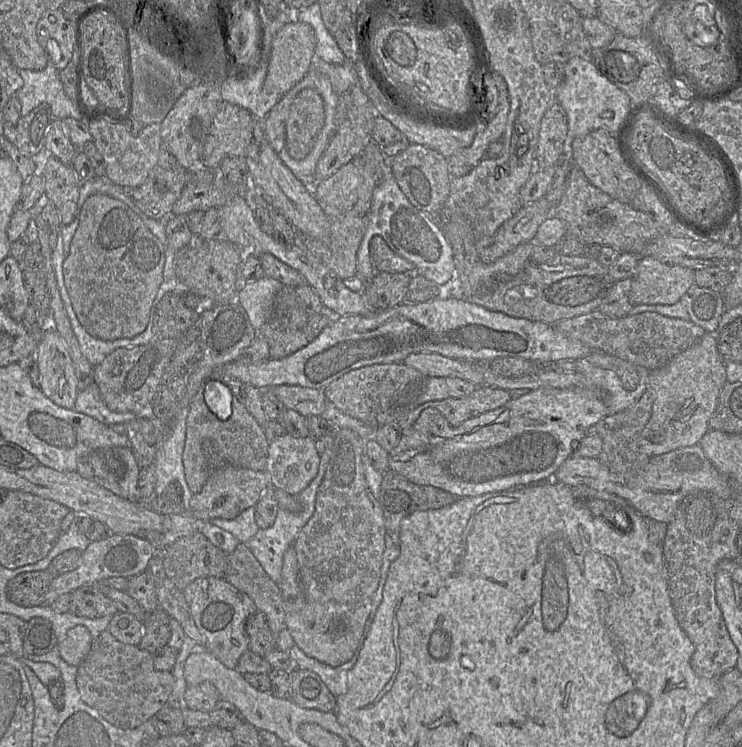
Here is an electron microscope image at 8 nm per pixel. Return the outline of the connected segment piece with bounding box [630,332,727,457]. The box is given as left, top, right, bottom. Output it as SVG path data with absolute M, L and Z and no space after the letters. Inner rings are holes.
M707 332L664 366L650 372L649 386L655 392L651 417L640 434L630 443L630 448L637 453L653 457L698 444L709 430L709 420L717 408L720 392L726 383L726 368L718 352L716 336Z

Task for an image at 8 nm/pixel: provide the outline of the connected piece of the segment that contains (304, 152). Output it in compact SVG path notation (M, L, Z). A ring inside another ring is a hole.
M303 89L293 102L286 121L286 149L290 157L303 160L311 152L323 125L321 95L315 89Z

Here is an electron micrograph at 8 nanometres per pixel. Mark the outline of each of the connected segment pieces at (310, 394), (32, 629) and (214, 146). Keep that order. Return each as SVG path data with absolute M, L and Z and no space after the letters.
M278 385L271 390L286 409L294 410L304 417L320 416L326 408L327 398L322 389Z
M34 617L25 622L23 637L23 656L33 660L33 657L50 652L57 645L52 624L42 618Z
M221 101L217 105L198 169L218 171L224 158L245 157L253 138L255 122L256 118L248 110Z

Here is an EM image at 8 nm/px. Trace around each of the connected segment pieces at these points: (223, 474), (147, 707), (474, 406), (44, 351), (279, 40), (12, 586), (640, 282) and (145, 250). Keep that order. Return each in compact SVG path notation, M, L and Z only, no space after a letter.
M223 467L211 473L201 491L190 499L190 512L206 521L215 518L234 519L245 509L257 504L264 491L270 486L267 471L254 471L239 467Z
M103 631L93 639L90 652L77 667L76 685L83 702L115 727L135 729L154 717L167 703L174 676L154 668L152 654L125 644Z
M477 386L468 396L448 397L443 400L428 401L412 410L407 417L397 424L399 435L407 434L420 413L427 408L437 409L453 427L479 414L495 410L505 405L512 395L509 391L493 386Z
M49 327L38 343L34 363L39 370L43 394L56 405L73 409L78 381L67 346L53 328Z
M297 21L283 26L272 41L267 73L263 83L263 93L284 96L300 82L310 70L310 65L314 58L315 45L315 33L309 24Z
M47 570L20 573L7 583L7 598L22 607L44 605L53 579Z
M640 256L628 295L630 304L675 304L696 285L695 270Z
M108 195L89 196L79 217L69 254L63 262L64 281L73 309L82 326L96 338L107 341L134 338L145 331L150 321L151 307L163 282L165 245L128 205Z

